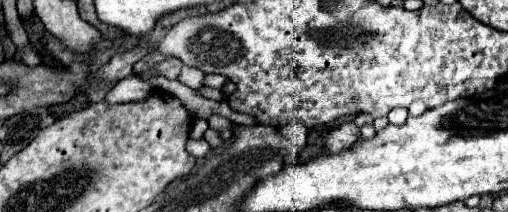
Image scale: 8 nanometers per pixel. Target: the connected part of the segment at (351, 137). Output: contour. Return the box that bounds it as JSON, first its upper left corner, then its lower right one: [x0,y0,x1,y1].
[324,122,360,154]

